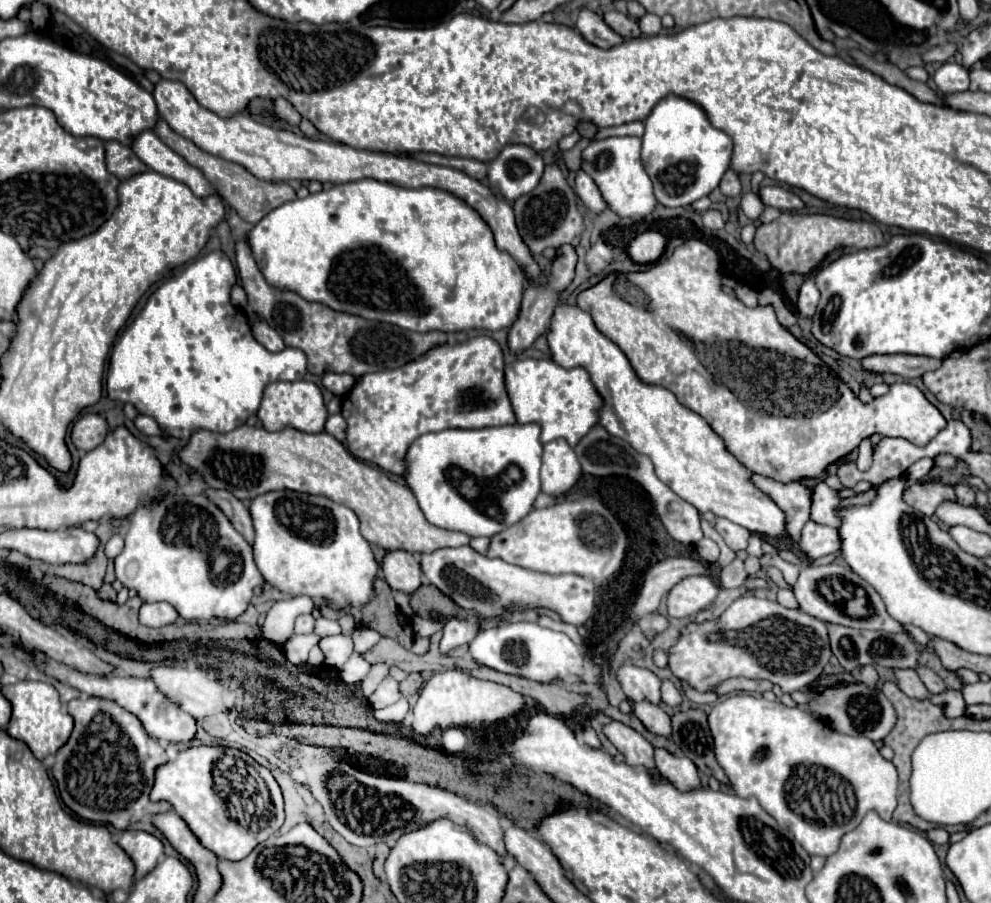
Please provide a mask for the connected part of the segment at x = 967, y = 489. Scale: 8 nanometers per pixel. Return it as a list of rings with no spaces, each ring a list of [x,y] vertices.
[[[957,484],[955,496],[961,506],[975,506],[975,488],[971,488],[969,484]]]

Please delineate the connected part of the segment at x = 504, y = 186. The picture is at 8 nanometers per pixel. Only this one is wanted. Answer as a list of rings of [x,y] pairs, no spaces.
[[[511,144],[489,164],[489,184],[507,202],[515,202],[539,184],[543,168],[543,160],[533,148]]]

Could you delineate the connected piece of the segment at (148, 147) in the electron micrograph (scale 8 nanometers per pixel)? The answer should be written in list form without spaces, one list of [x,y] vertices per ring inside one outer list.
[[[143,130],[141,134],[137,134],[131,140],[131,150],[135,150],[141,162],[145,162],[151,170],[167,174],[169,178],[187,184],[195,196],[209,196],[215,192],[209,180],[205,180],[205,176],[197,168],[189,166],[177,152],[165,146],[151,130]]]

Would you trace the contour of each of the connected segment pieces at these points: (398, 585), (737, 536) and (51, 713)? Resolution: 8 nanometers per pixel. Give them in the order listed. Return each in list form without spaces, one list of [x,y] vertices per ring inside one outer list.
[[[387,550],[381,560],[381,570],[383,570],[387,584],[393,590],[401,590],[405,594],[411,594],[423,584],[419,558],[413,552]]]
[[[717,518],[715,524],[713,524],[713,528],[717,528],[717,532],[723,536],[723,540],[727,542],[729,548],[733,548],[735,552],[739,550],[739,554],[737,554],[739,560],[747,558],[747,552],[743,550],[743,548],[747,548],[747,538],[751,534],[747,528],[739,526],[739,524],[733,524],[727,518]]]
[[[21,680],[17,684],[3,686],[3,696],[11,702],[13,714],[7,726],[7,734],[25,742],[37,760],[43,760],[47,754],[55,754],[69,738],[73,730],[73,718],[61,706],[57,690],[47,682]]]

